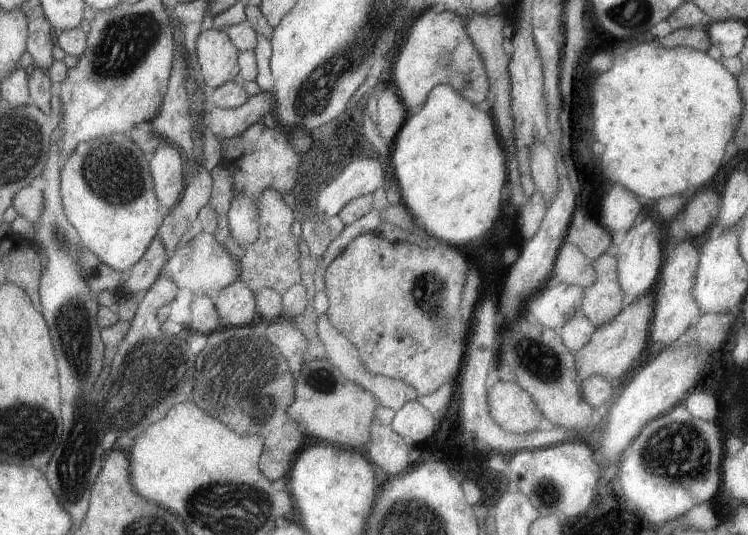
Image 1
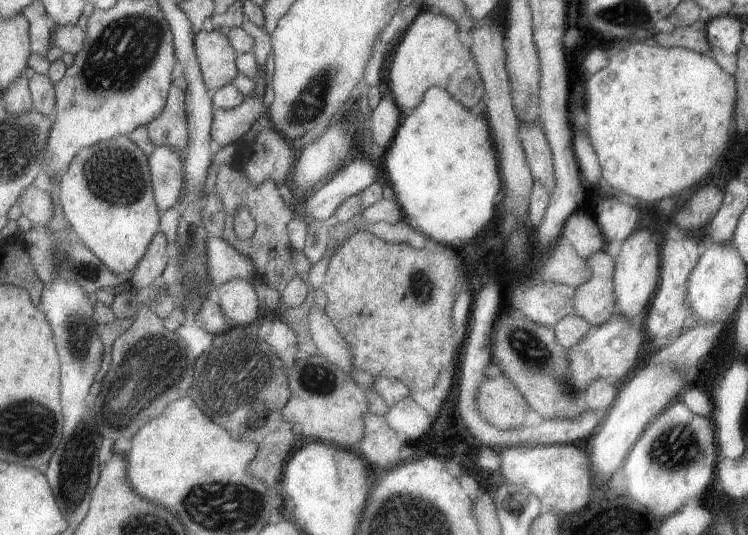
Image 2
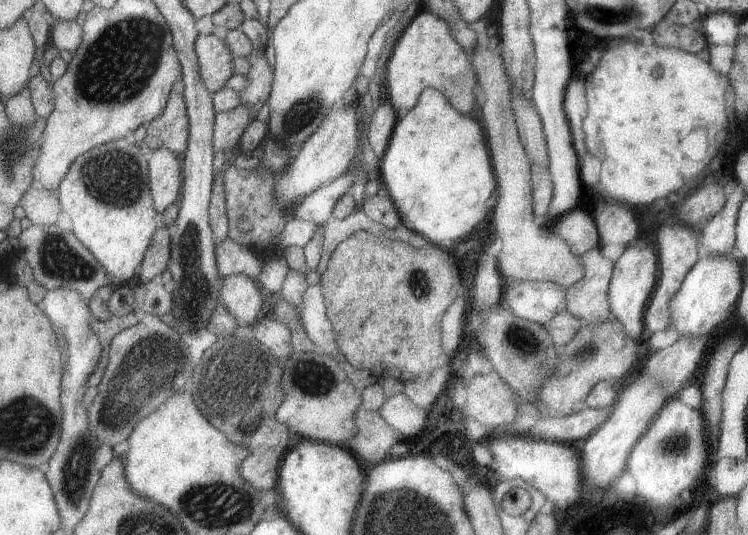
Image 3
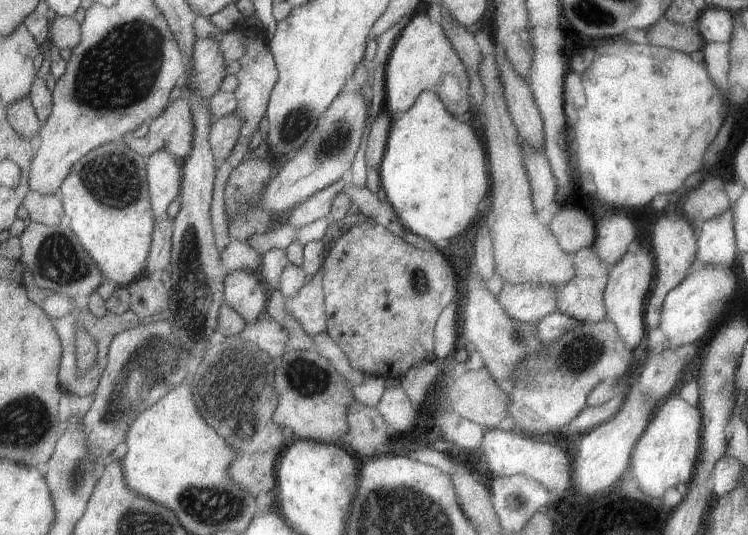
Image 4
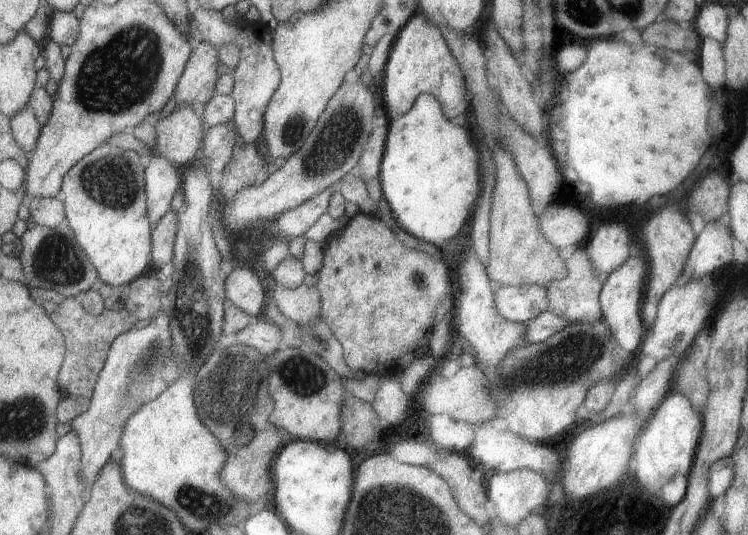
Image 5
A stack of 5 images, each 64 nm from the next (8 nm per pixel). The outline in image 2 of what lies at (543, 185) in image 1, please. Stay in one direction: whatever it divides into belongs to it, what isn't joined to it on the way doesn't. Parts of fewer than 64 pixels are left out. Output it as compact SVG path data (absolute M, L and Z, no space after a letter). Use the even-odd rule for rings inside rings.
M519 122L519 138L525 150L525 158L531 170L533 180L539 180L545 184L549 192L553 192L555 186L555 174L553 174L553 158L551 158L551 148L549 142L543 134L543 128L539 122L533 124L523 124Z

